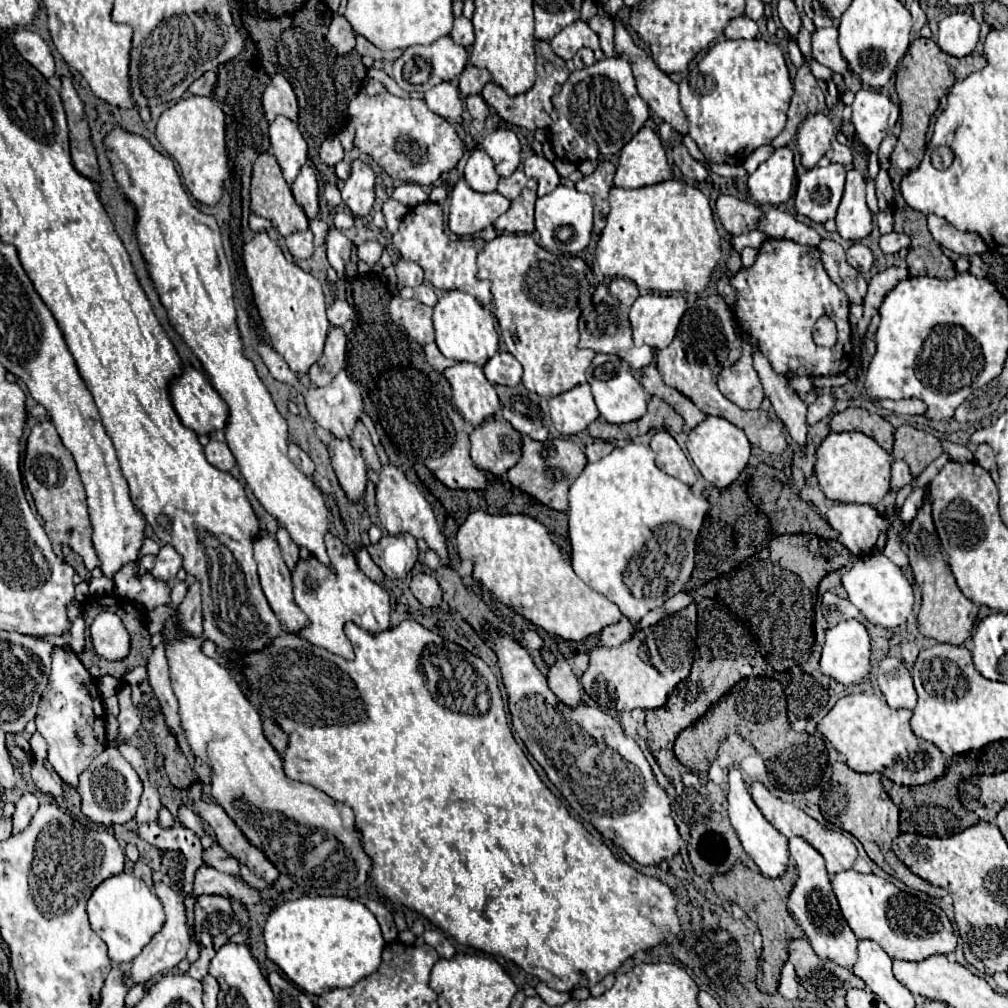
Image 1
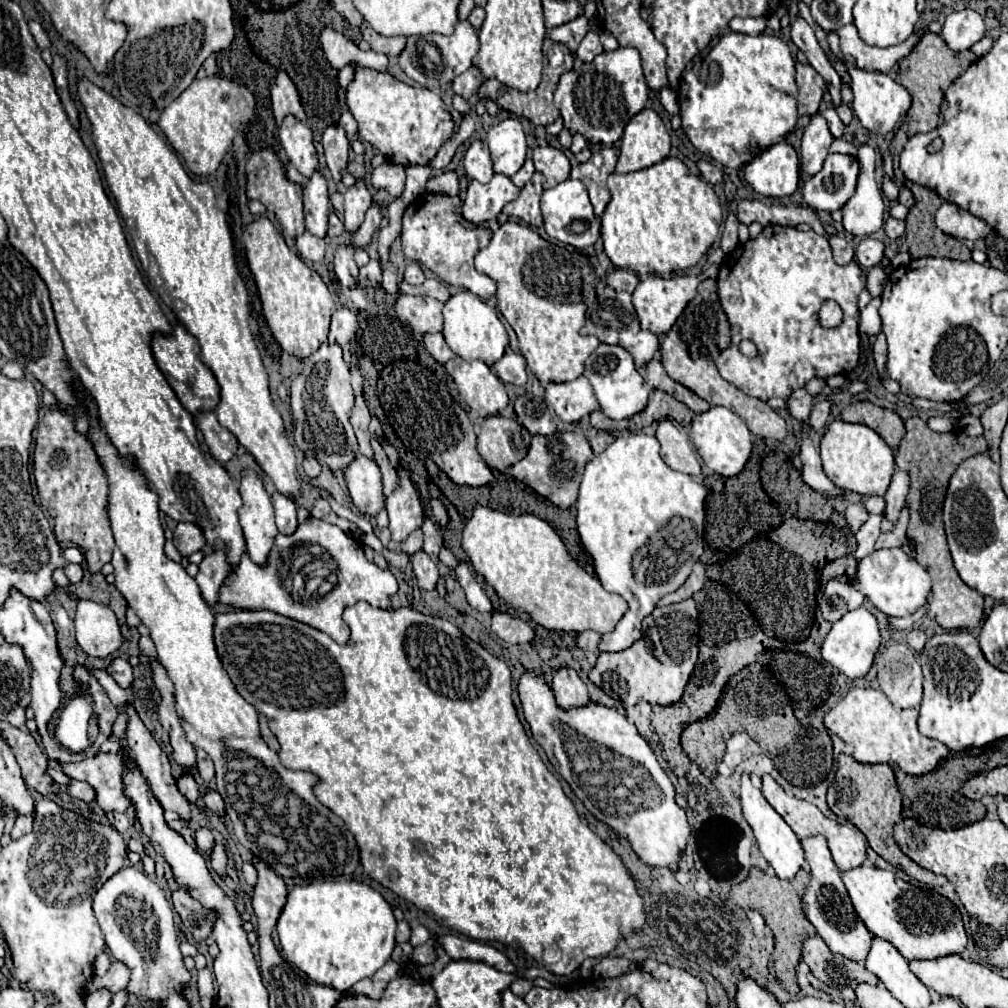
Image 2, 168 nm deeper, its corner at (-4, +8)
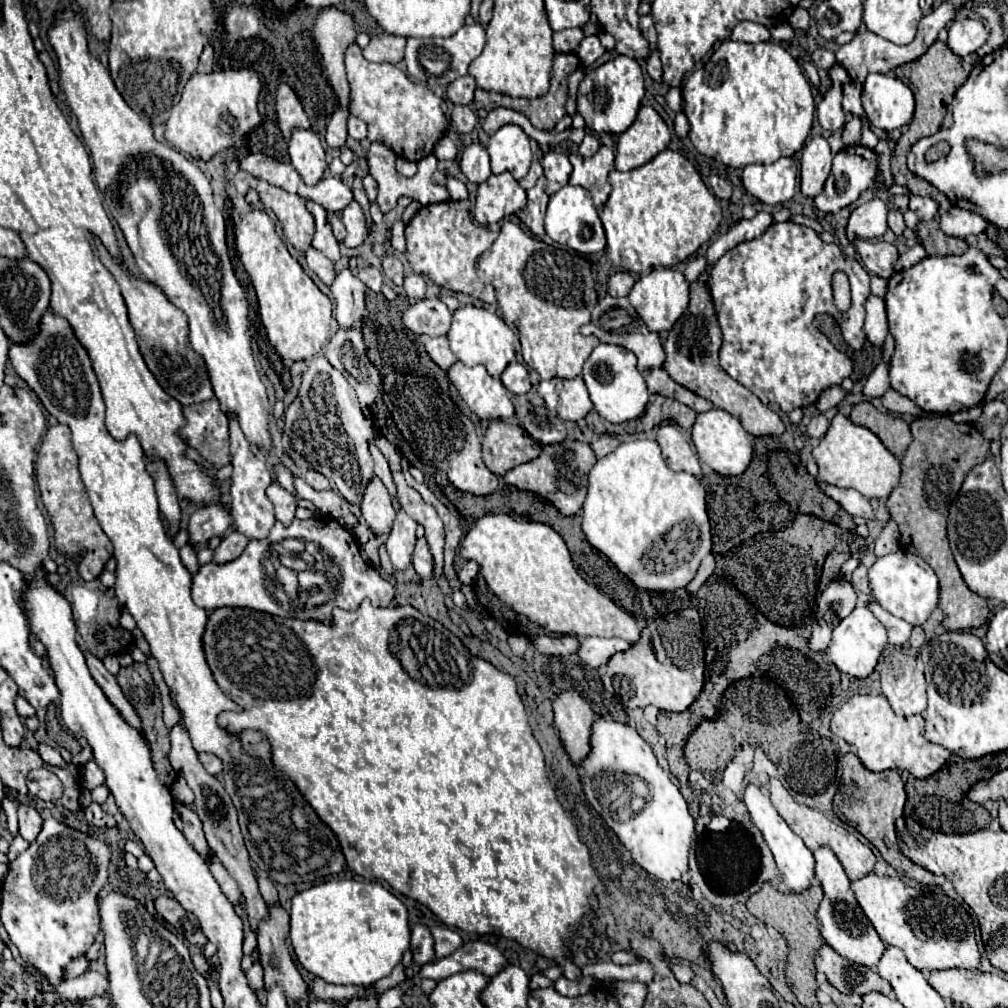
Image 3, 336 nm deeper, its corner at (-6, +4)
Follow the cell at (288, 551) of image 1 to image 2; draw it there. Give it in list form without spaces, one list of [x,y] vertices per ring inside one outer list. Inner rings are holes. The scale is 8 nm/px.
[[[274,493],[272,495],[272,503],[274,503],[274,509],[276,509],[276,525],[278,525],[278,531],[282,535],[292,535],[296,531],[296,527],[298,527],[294,501],[286,499],[280,493]]]

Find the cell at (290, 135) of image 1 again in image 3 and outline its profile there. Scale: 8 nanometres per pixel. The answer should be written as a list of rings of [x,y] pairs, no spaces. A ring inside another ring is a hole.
[[[296,129],[292,133],[288,153],[294,169],[300,173],[306,185],[316,185],[322,179],[328,163],[320,137],[314,131]]]

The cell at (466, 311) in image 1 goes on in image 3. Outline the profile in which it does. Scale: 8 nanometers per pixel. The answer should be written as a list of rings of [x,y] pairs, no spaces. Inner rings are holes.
[[[464,305],[452,313],[452,327],[448,331],[450,339],[450,349],[452,353],[468,367],[472,365],[484,365],[486,371],[492,377],[500,377],[502,371],[508,367],[510,361],[514,361],[514,343],[516,335],[512,329],[492,311],[484,307],[474,307],[474,305]]]

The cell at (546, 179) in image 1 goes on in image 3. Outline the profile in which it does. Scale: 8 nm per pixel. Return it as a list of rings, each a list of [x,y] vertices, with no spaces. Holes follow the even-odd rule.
[[[550,151],[548,155],[544,155],[540,163],[542,163],[544,175],[548,179],[546,193],[554,195],[556,191],[560,191],[568,183],[570,173],[572,173],[572,165],[564,153],[556,153],[556,151]]]

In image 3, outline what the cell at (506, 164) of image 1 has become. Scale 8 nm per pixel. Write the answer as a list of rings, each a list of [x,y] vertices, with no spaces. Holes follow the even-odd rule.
[[[504,125],[498,129],[488,143],[488,153],[492,161],[492,173],[510,171],[516,181],[520,181],[532,163],[530,137],[518,125]]]

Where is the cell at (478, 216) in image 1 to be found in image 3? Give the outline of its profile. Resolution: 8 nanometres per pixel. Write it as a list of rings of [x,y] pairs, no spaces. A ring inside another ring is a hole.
[[[508,173],[490,175],[478,187],[478,197],[474,205],[474,219],[480,225],[498,223],[502,217],[520,211],[526,205],[526,191]]]

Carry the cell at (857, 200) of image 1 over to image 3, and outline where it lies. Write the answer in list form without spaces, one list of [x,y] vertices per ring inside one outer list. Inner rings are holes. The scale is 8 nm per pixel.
[[[874,197],[866,205],[860,205],[858,209],[852,211],[852,215],[848,219],[848,231],[856,233],[856,237],[860,237],[860,239],[882,237],[888,229],[886,213],[888,213],[888,209],[886,209],[884,201]]]

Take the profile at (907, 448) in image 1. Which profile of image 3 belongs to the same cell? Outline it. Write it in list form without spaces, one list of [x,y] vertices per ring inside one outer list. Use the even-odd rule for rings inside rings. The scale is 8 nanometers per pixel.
[[[888,389],[882,395],[882,405],[888,411],[900,415],[914,415],[910,423],[914,441],[904,453],[900,485],[890,493],[886,509],[890,519],[900,529],[900,547],[908,553],[920,555],[940,579],[940,609],[944,611],[944,627],[948,631],[966,631],[988,623],[988,605],[986,599],[976,595],[964,583],[960,569],[952,557],[948,539],[946,539],[946,515],[952,503],[954,491],[960,491],[968,471],[982,463],[988,457],[990,443],[978,433],[972,423],[956,423],[950,417],[928,417],[918,405],[902,397],[894,389]]]

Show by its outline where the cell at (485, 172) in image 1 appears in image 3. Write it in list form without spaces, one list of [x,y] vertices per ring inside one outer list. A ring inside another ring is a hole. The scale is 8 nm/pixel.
[[[472,143],[464,149],[462,159],[460,159],[460,169],[472,183],[482,183],[486,177],[492,175],[490,171],[490,155],[484,145]]]

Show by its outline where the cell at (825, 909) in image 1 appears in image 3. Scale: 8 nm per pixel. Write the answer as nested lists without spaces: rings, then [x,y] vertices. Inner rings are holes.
[[[820,847],[818,851],[814,851],[814,859],[816,859],[816,879],[822,883],[822,889],[824,889],[824,899],[818,907],[818,927],[824,941],[832,949],[836,949],[844,959],[856,965],[876,967],[886,947],[878,937],[876,929],[868,923],[870,919],[864,915],[862,907],[858,905],[850,889],[850,879],[846,877],[840,861],[836,859],[830,847]]]

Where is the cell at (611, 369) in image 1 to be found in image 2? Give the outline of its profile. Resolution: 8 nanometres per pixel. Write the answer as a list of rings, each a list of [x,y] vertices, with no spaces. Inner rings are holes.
[[[600,343],[598,349],[588,357],[584,375],[590,379],[590,383],[594,387],[594,393],[596,393],[596,399],[598,399],[602,411],[610,419],[632,417],[632,415],[640,413],[648,403],[650,387],[644,383],[642,375],[636,371],[632,355],[622,347],[612,347],[612,345]]]

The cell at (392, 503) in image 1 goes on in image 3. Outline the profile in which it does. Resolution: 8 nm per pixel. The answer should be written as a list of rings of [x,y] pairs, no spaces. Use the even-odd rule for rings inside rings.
[[[400,509],[396,513],[392,531],[386,541],[386,551],[396,571],[404,571],[410,565],[414,543],[416,543],[416,521]]]

